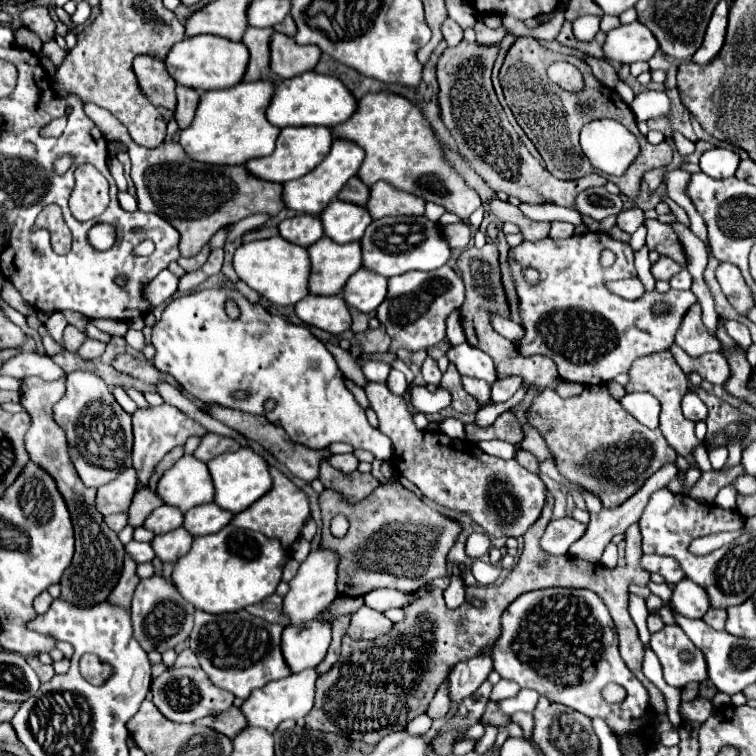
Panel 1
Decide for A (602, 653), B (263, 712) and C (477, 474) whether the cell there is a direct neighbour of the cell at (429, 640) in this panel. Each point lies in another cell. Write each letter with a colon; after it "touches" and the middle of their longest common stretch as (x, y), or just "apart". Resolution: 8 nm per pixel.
A: touches (612, 622)
B: touches (314, 697)
C: touches (539, 514)

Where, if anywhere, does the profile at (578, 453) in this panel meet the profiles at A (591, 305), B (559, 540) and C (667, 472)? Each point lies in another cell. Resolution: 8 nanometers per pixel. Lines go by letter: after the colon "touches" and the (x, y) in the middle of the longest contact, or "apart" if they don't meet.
A: touches (596, 384)
B: apart
C: touches (640, 487)

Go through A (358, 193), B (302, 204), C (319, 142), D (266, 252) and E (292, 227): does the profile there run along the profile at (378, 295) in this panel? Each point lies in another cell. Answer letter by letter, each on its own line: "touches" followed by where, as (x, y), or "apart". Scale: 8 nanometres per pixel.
A: apart
B: apart
C: apart
D: apart
E: apart

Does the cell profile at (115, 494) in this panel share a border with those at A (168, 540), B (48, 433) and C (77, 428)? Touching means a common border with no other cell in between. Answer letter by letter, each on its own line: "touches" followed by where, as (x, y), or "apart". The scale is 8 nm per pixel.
A: apart
B: touches (95, 505)
C: touches (115, 478)

